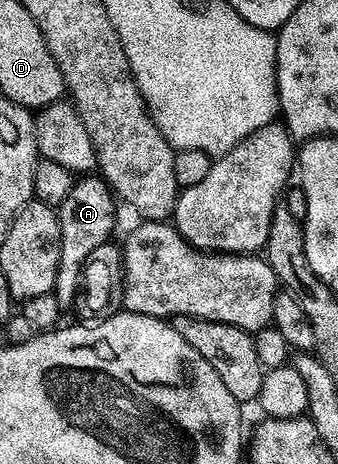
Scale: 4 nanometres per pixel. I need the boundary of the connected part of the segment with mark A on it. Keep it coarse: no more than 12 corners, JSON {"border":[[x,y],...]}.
{"border":[[85,174],[57,209],[61,261],[52,293],[79,299],[81,271],[110,243],[114,193]]}

